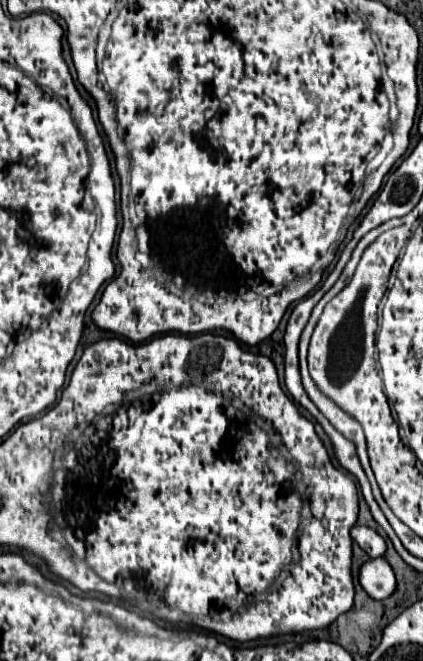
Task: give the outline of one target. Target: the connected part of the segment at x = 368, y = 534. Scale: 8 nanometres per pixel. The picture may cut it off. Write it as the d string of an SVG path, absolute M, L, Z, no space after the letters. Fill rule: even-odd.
M355 525L355 527L351 529L351 537L359 543L359 547L361 547L371 559L383 557L385 551L387 551L387 545L385 545L383 537L381 537L377 531L369 529L369 527L359 527L359 525Z

